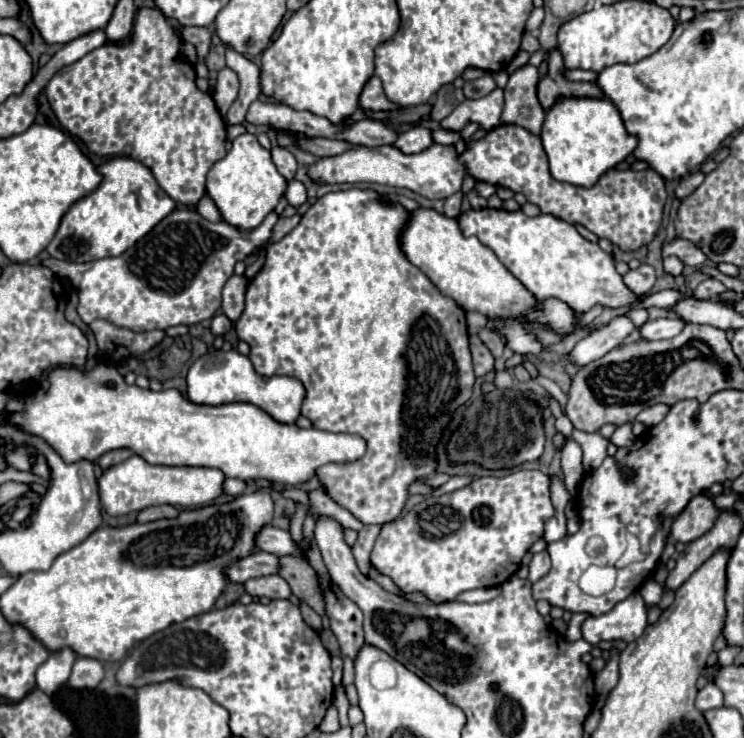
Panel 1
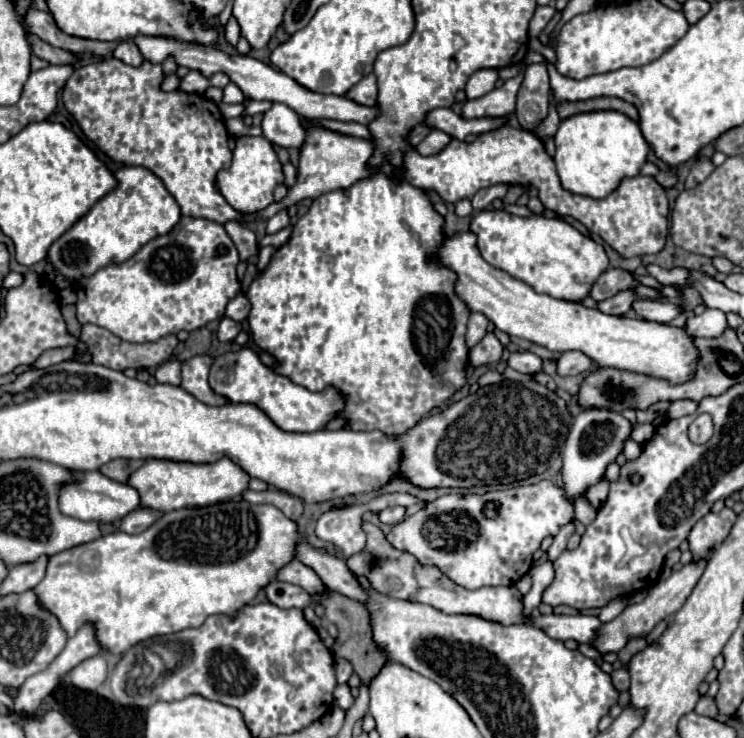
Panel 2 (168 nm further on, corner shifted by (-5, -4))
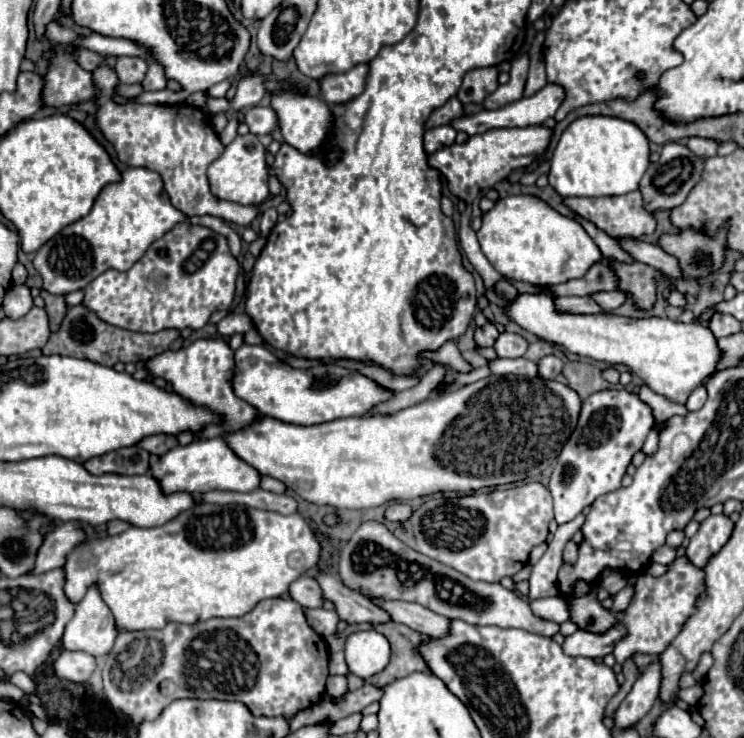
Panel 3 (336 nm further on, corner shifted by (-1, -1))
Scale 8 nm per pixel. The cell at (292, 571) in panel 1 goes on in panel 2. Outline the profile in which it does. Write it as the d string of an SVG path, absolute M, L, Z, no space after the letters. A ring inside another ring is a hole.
M325 590L325 596L313 596L313 600L317 604L321 604L325 608L325 618L329 622L333 622L337 626L339 636L335 638L333 646L331 646L331 654L335 658L345 658L351 662L355 674L359 674L359 678L369 684L369 680L379 672L379 668L387 662L387 656L383 652L377 650L377 646L371 640L371 626L369 626L369 614L365 610L365 606L357 600L351 600L347 596L341 596L339 592L333 590Z

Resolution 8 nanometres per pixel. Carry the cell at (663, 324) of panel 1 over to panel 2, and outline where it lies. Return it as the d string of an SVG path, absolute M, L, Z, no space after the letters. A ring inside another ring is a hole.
M705 310L701 316L691 316L685 322L685 332L689 336L719 336L727 328L725 314L721 310Z

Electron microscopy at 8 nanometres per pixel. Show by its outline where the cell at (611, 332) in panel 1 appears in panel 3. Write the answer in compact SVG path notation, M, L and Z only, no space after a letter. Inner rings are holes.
M547 355L547 357L543 357L537 363L537 369L539 369L539 377L541 379L555 379L561 373L561 367L563 367L563 363L555 355Z

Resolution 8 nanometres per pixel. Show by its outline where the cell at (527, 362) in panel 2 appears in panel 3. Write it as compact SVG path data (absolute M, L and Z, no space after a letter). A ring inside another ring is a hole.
M503 331L503 333L497 337L493 349L497 351L499 357L515 359L515 357L523 357L523 353L527 351L527 341L525 341L521 335L517 335L517 333L507 333L507 331Z

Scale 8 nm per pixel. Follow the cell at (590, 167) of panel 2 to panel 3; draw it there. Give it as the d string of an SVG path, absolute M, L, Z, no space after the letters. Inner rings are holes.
M581 117L559 139L551 159L549 185L563 197L625 195L639 189L639 181L649 163L649 141L637 125L617 117Z

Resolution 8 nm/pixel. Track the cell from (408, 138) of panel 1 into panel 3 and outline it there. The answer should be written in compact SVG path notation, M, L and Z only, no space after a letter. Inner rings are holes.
M443 125L443 127L433 127L425 133L425 151L431 155L435 151L439 151L441 147L453 145L455 143L455 135L457 131L451 125Z

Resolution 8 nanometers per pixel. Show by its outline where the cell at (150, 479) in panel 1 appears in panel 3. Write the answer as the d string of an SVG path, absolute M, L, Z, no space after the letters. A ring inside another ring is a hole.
M223 437L213 439L195 439L193 443L181 447L177 445L167 455L159 459L159 465L151 471L151 475L161 483L165 493L187 491L187 493L205 493L213 489L221 491L253 491L261 483L261 473L253 469L249 463L241 461L227 445Z

